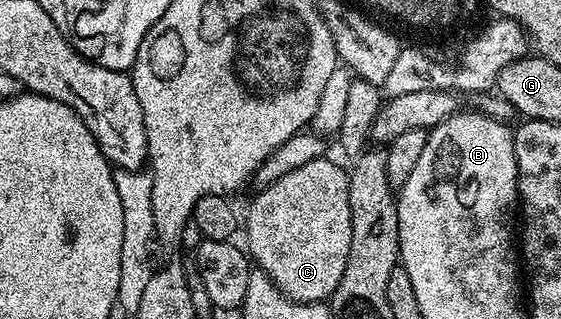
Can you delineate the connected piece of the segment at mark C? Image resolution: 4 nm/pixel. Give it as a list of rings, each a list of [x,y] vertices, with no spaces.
[[[322,156],[303,164],[303,168],[295,168],[295,172],[287,172],[287,176],[283,176],[283,180],[275,180],[275,184],[264,187],[258,194],[261,195],[254,200],[249,215],[243,218],[243,234],[245,230],[245,238],[249,241],[247,253],[255,263],[256,269],[260,273],[266,274],[283,291],[290,302],[324,303],[335,292],[335,288],[339,284],[339,276],[343,276],[343,268],[347,268],[347,252],[351,252],[351,204],[349,203],[349,176],[346,167],[336,166],[329,156]]]

